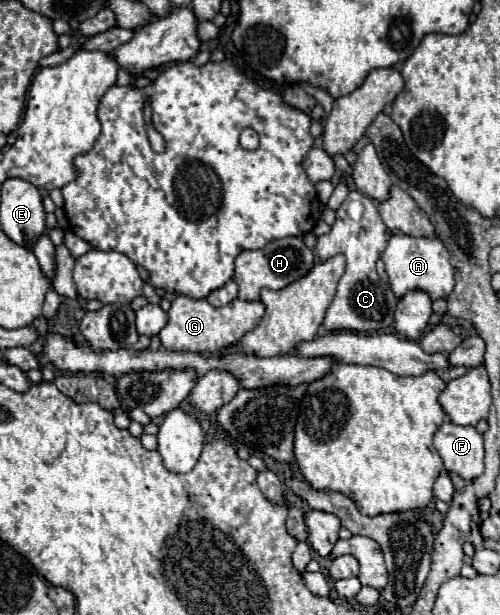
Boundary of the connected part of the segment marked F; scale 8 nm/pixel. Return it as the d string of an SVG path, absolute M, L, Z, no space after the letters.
M445 420L437 428L433 444L447 472L457 472L467 480L483 474L483 436L475 426L457 426Z

